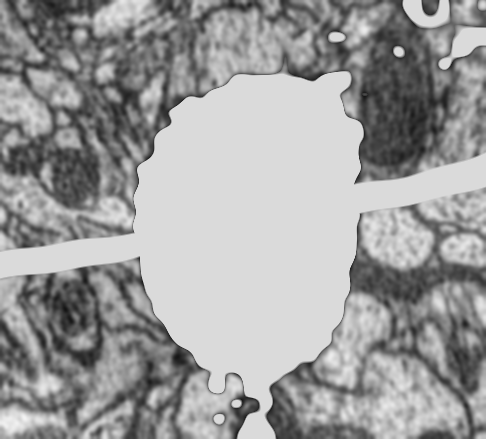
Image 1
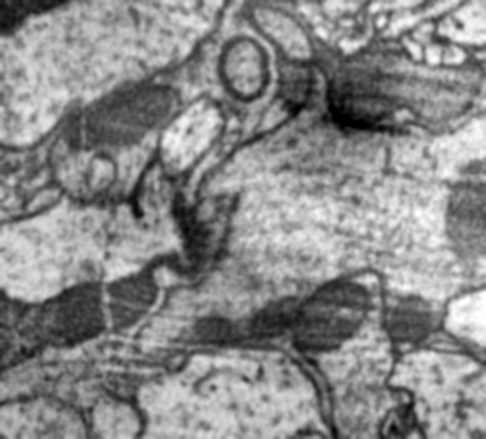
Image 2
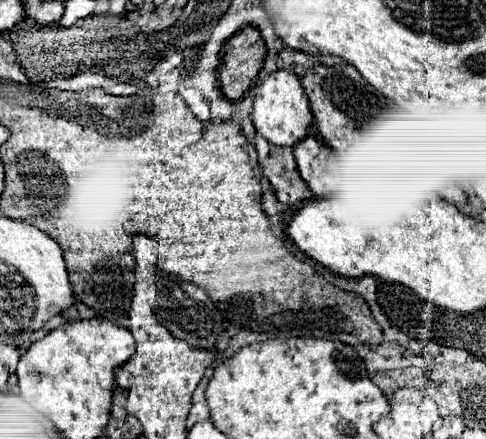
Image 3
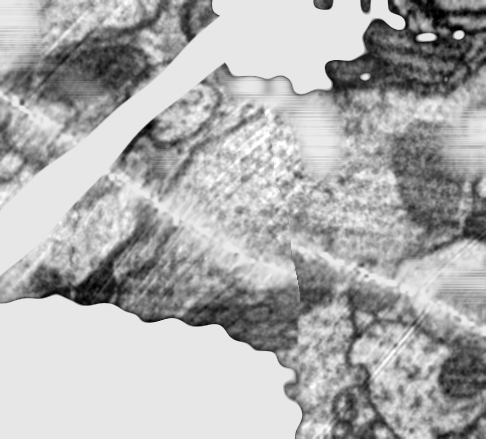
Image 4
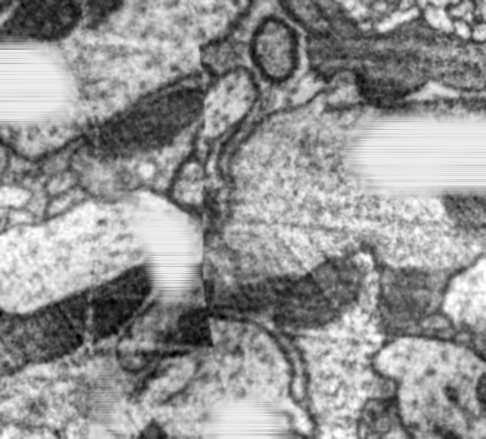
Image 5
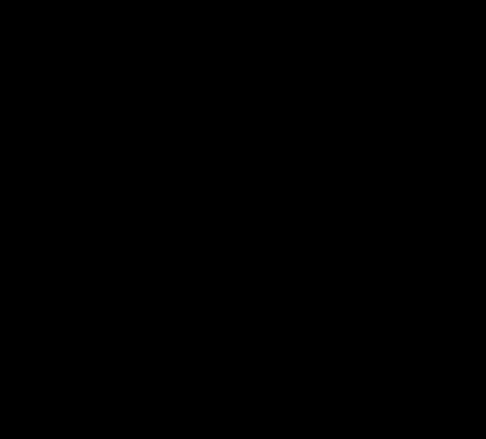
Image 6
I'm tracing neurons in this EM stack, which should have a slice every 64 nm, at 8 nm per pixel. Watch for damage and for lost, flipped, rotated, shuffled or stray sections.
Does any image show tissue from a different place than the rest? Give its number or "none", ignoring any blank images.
1

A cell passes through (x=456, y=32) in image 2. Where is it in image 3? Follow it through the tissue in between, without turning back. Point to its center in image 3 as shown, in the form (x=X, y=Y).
(x=0, y=9)

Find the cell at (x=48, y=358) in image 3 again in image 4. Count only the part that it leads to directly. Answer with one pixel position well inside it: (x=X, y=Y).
(x=419, y=389)

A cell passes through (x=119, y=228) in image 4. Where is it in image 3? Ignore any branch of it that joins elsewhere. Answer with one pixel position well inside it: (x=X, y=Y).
(x=396, y=233)

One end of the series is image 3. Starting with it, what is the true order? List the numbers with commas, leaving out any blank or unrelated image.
3, 5, 2, 4

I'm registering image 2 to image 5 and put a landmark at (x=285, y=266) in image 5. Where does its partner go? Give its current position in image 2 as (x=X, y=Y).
(x=298, y=280)

